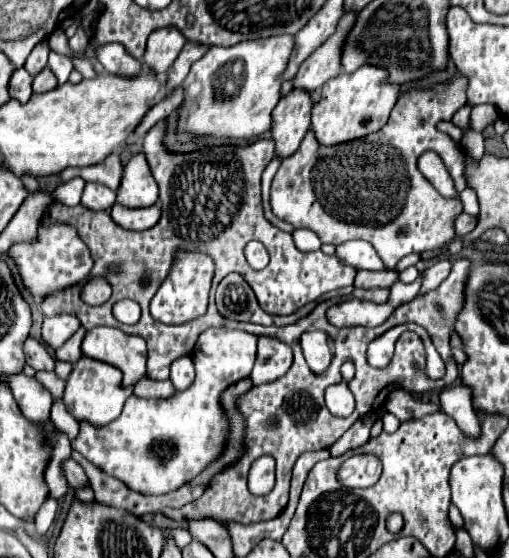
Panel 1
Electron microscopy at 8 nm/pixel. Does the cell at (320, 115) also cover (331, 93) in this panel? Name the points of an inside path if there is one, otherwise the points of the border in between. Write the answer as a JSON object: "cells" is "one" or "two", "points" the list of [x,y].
{"cells":"one","points":[[324,116]]}

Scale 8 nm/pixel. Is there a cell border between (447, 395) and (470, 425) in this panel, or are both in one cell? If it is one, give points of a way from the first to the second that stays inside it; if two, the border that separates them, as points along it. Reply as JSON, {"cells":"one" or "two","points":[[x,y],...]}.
{"cells":"one","points":[[465,408]]}

